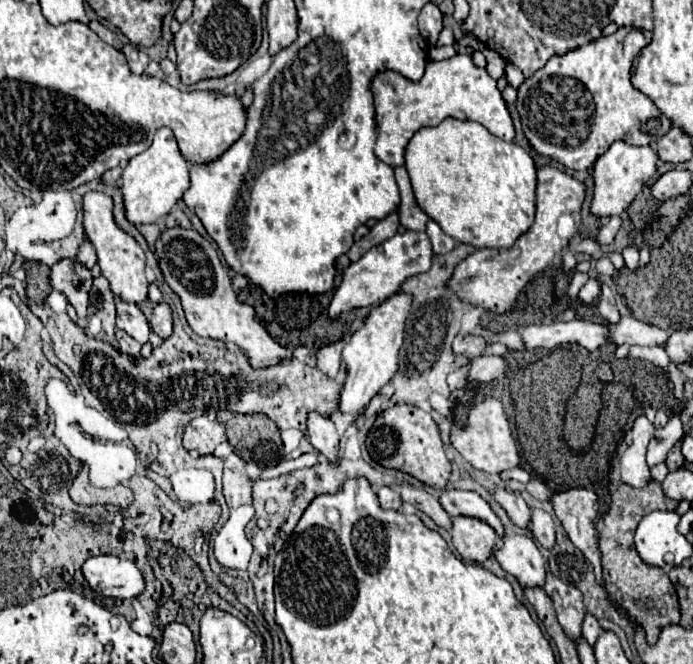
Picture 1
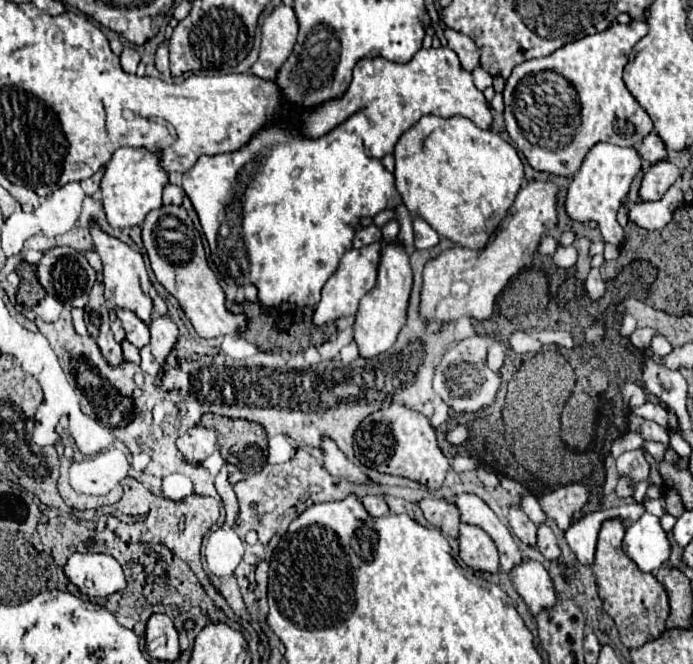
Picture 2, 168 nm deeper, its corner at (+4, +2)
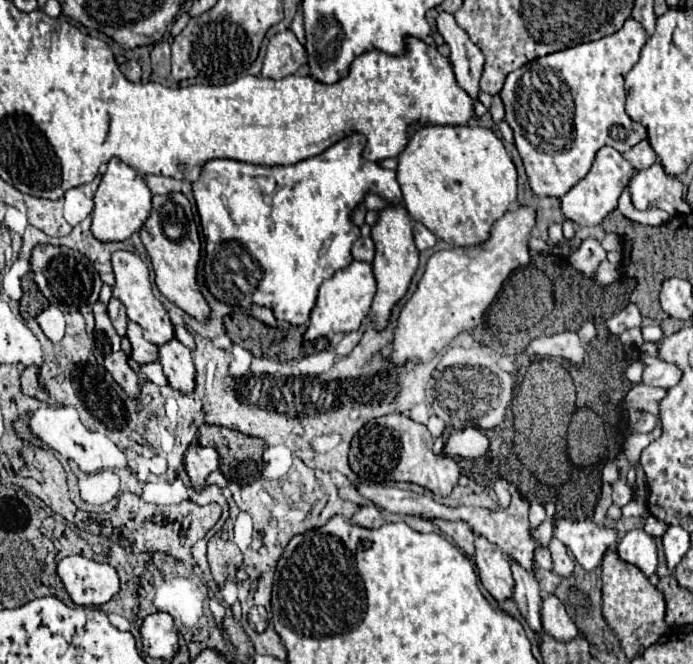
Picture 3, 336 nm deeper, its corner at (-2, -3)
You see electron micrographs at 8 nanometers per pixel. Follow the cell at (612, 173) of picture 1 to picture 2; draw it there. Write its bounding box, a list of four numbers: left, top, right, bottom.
[565,142,641,246]

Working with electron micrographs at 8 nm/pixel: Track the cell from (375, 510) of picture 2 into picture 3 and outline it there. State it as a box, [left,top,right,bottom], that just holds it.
[351,505,385,529]

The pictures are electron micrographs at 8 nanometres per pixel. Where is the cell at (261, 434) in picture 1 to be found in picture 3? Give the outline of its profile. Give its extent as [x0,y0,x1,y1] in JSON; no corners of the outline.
[199,425,265,485]

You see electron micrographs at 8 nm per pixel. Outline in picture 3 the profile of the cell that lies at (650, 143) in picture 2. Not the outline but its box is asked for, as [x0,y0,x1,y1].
[625,139,657,171]

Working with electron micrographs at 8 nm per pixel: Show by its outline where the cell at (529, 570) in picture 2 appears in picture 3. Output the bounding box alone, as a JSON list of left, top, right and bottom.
[541,595,579,641]

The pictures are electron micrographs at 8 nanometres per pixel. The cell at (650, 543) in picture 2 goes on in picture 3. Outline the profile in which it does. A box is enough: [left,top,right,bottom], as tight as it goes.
[617,529,657,577]

